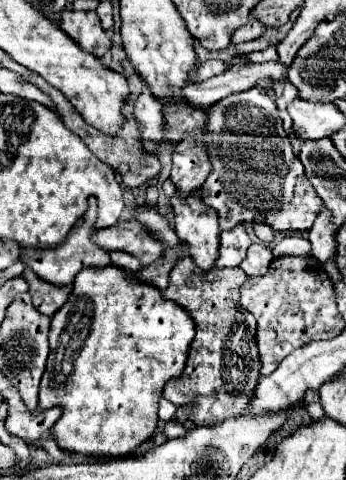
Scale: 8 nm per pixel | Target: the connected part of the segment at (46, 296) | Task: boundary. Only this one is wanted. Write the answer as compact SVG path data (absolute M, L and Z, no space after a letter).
M24 269L22 277L28 283L28 293L36 305L36 309L44 315L52 315L56 313L56 309L60 309L64 305L64 301L70 295L70 287L56 287L52 283L40 281L40 277L36 277L36 273L32 273L32 269Z

